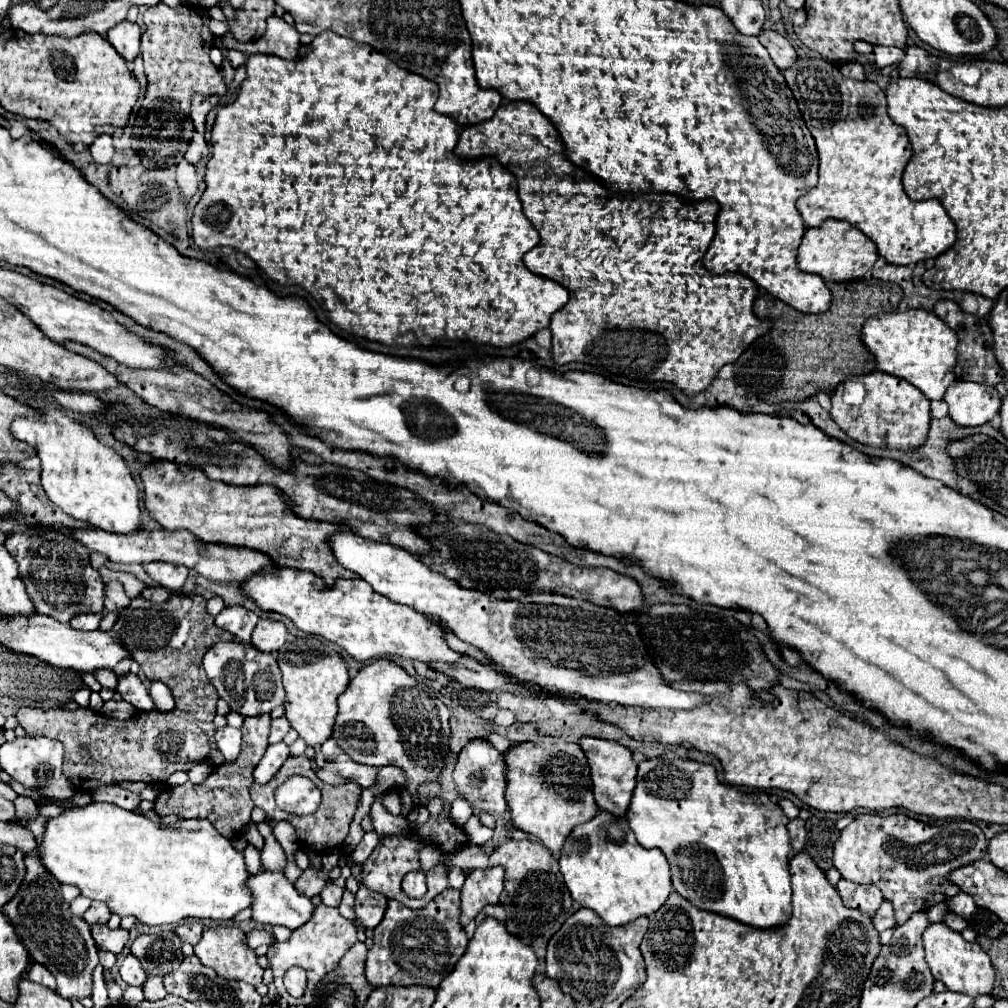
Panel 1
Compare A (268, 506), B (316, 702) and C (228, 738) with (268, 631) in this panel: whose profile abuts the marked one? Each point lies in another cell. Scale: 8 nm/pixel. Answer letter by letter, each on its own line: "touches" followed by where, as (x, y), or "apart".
A: apart
B: touches (283, 646)
C: apart

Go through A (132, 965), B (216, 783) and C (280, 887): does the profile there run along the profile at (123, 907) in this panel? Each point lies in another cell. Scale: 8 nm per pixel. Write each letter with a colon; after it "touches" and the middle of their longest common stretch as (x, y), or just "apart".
A: apart
B: touches (212, 824)
C: touches (250, 890)

